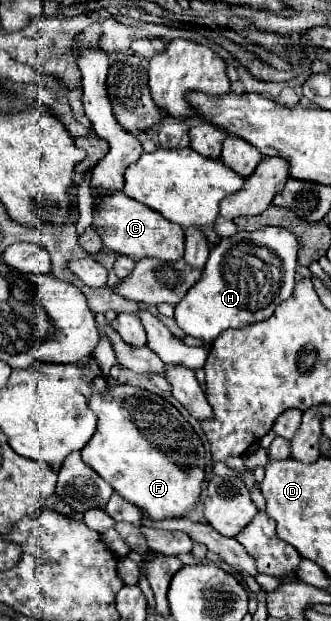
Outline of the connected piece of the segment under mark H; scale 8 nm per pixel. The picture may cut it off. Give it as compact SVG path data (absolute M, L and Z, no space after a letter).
M276 226L260 228L256 232L240 230L234 236L220 240L210 250L210 258L202 270L200 280L190 288L182 302L176 304L174 318L178 326L184 330L184 334L200 338L204 344L212 344L214 338L228 328L244 328L248 324L270 318L274 308L292 296L296 282L296 254L298 254L296 236L286 228Z

